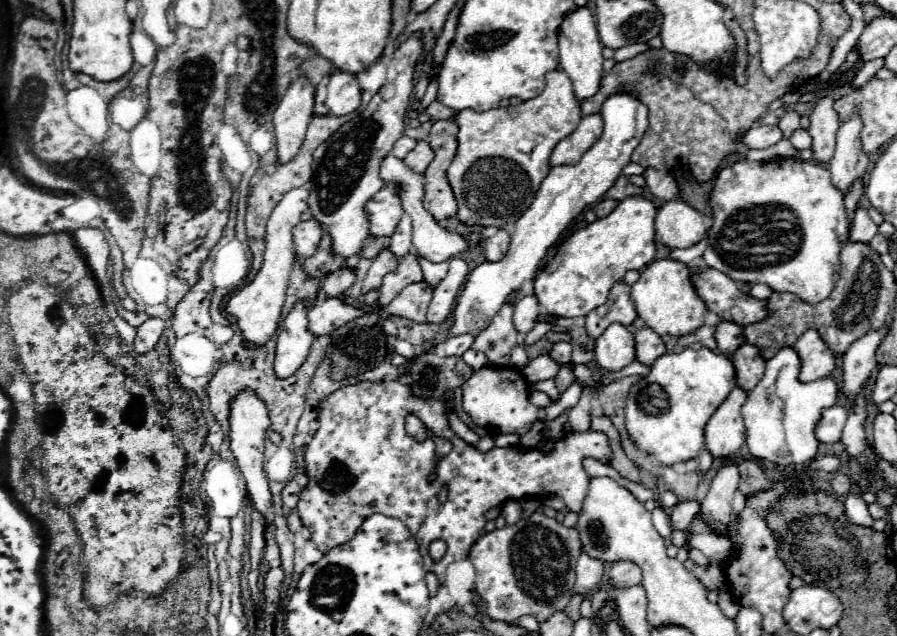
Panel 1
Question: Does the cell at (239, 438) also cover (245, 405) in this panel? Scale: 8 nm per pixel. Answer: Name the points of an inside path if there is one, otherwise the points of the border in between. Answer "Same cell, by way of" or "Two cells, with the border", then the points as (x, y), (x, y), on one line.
Same cell, by way of (247, 424)

